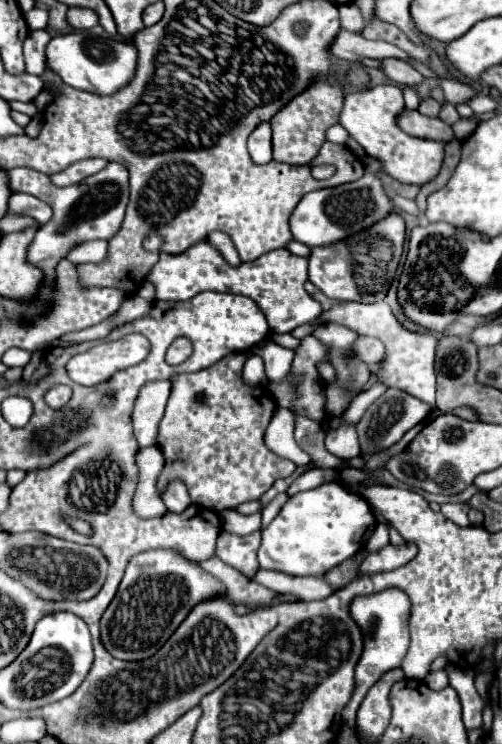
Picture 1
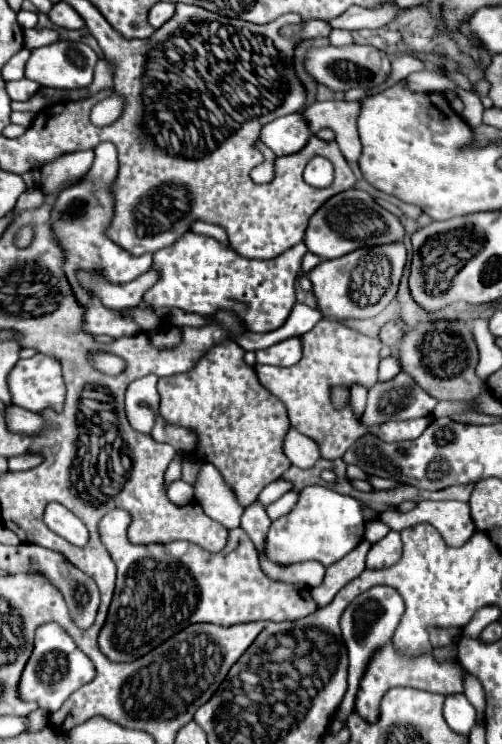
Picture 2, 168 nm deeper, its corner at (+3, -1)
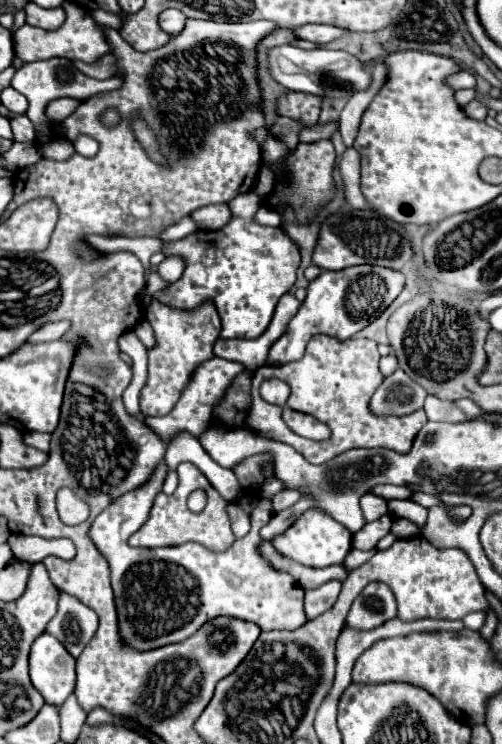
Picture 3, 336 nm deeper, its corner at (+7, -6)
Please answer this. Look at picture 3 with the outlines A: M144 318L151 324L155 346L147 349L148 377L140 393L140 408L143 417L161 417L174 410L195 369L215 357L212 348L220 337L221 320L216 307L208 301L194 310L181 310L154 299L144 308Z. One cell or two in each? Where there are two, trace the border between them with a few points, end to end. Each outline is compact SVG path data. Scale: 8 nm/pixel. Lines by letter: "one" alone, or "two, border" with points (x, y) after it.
A: one

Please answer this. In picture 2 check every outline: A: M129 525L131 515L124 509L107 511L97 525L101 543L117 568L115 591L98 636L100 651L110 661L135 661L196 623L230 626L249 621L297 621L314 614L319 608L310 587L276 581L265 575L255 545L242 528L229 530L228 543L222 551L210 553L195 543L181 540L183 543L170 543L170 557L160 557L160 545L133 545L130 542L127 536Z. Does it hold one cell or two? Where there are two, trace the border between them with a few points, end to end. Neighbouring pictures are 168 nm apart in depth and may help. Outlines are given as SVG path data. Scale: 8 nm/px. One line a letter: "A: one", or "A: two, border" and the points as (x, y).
A: one

